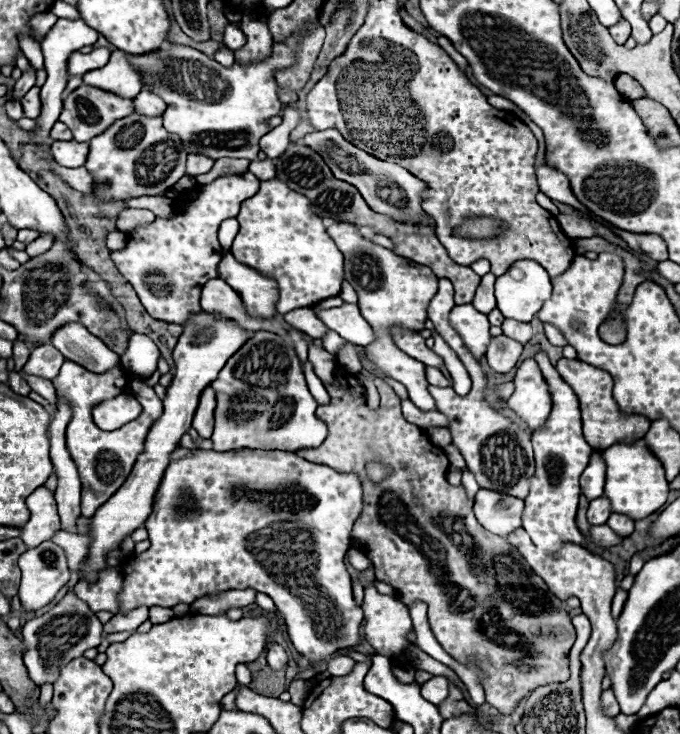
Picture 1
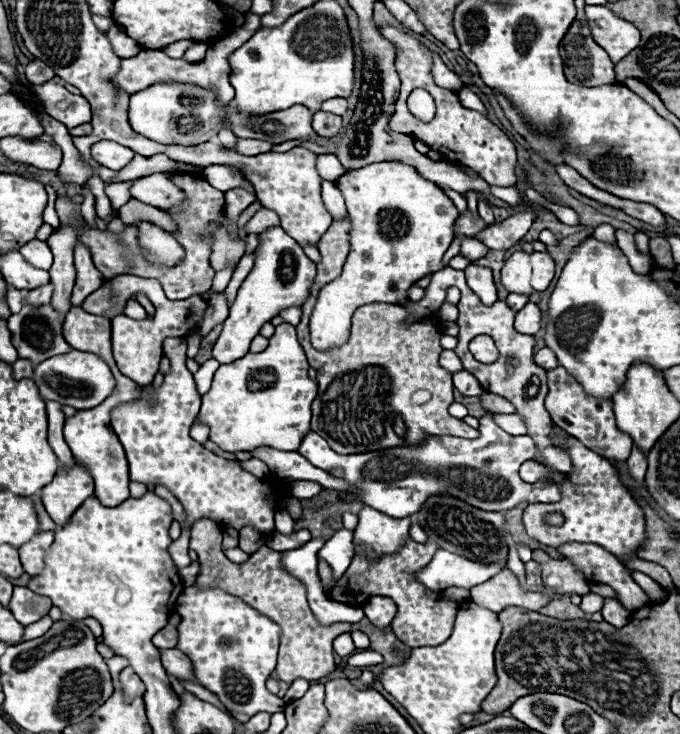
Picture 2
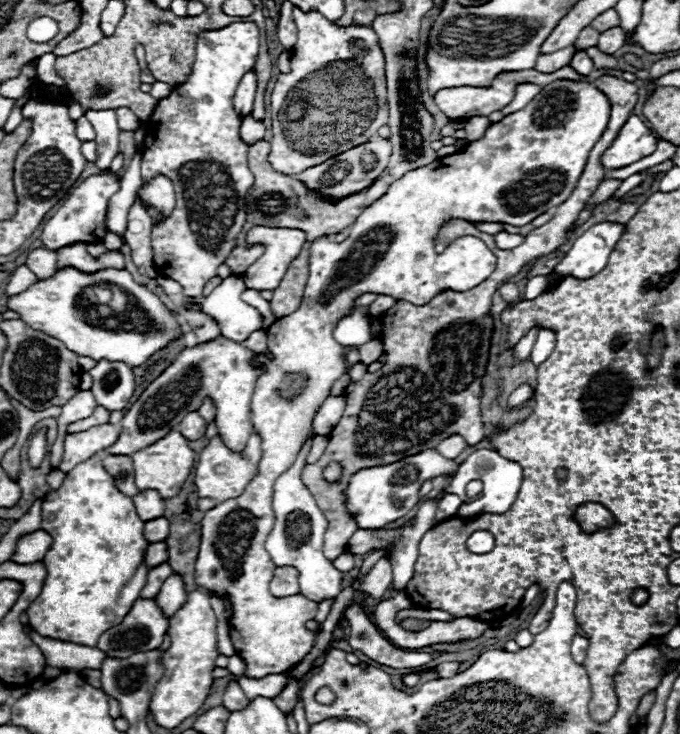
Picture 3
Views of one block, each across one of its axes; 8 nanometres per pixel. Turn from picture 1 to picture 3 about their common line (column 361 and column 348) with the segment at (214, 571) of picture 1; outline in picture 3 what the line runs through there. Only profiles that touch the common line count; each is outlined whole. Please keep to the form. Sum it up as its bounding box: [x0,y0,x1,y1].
[344,450,458,668]

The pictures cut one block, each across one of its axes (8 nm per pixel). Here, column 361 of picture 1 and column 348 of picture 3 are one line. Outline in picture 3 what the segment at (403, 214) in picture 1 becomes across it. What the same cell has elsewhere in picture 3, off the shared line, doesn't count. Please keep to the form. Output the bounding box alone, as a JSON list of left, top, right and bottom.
[296,134,392,198]

